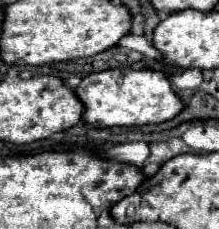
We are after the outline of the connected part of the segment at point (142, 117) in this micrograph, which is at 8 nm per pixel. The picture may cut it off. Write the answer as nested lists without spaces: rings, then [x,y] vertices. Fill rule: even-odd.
[[[119,67],[101,73],[87,75],[75,89],[83,101],[87,113],[83,119],[93,127],[131,127],[131,125],[153,125],[175,119],[183,111],[183,99],[173,91],[169,77],[163,71]]]

